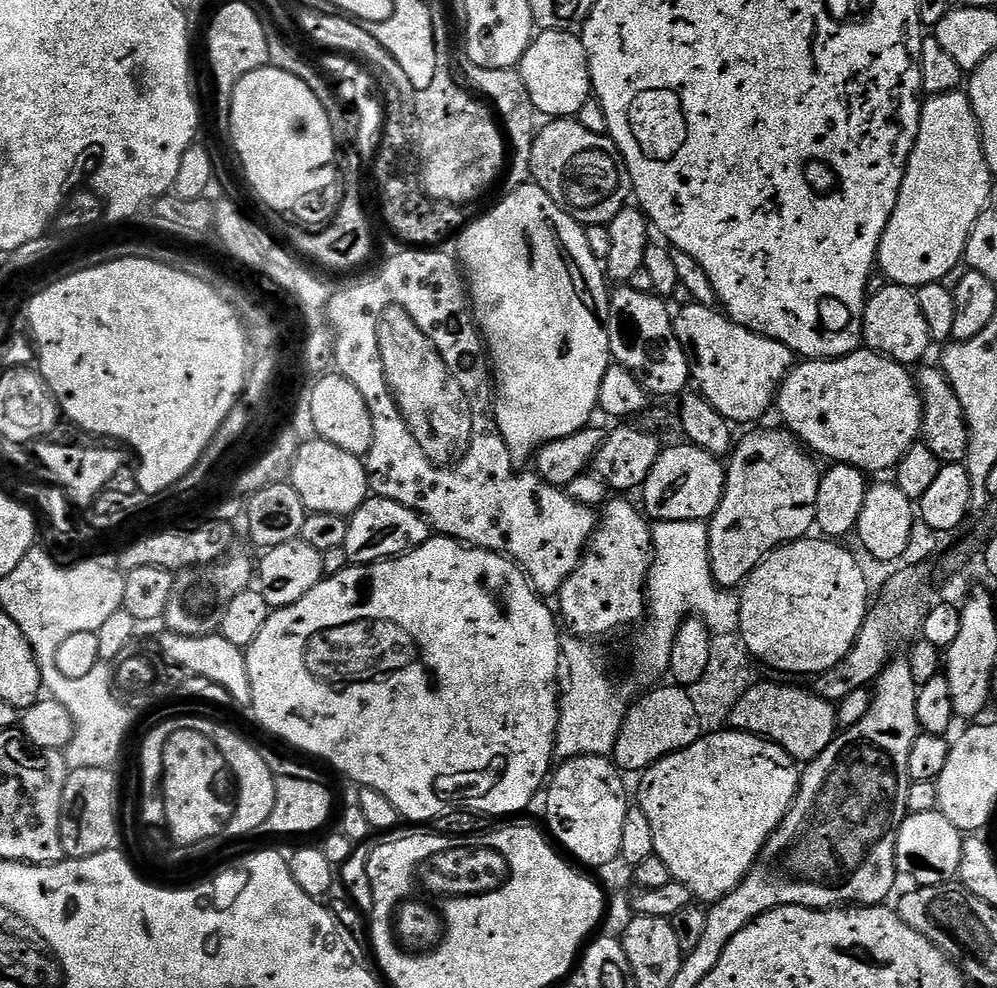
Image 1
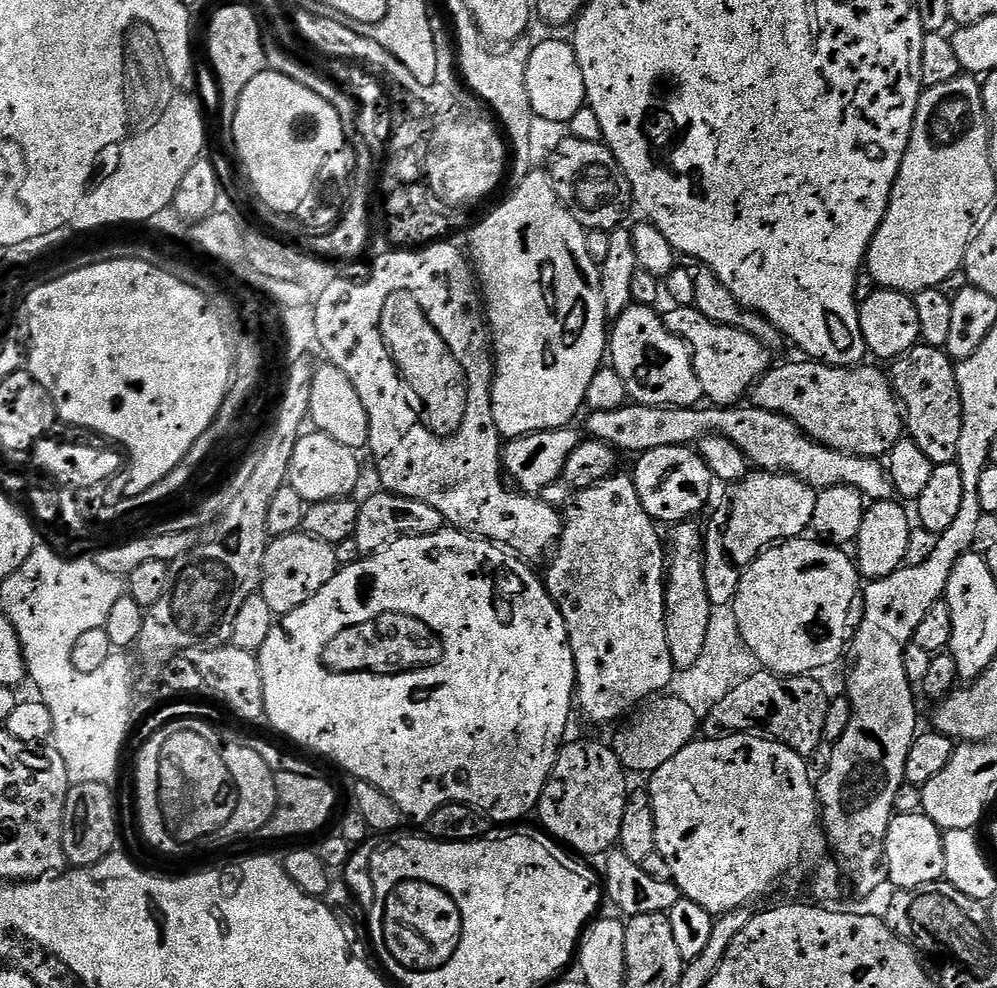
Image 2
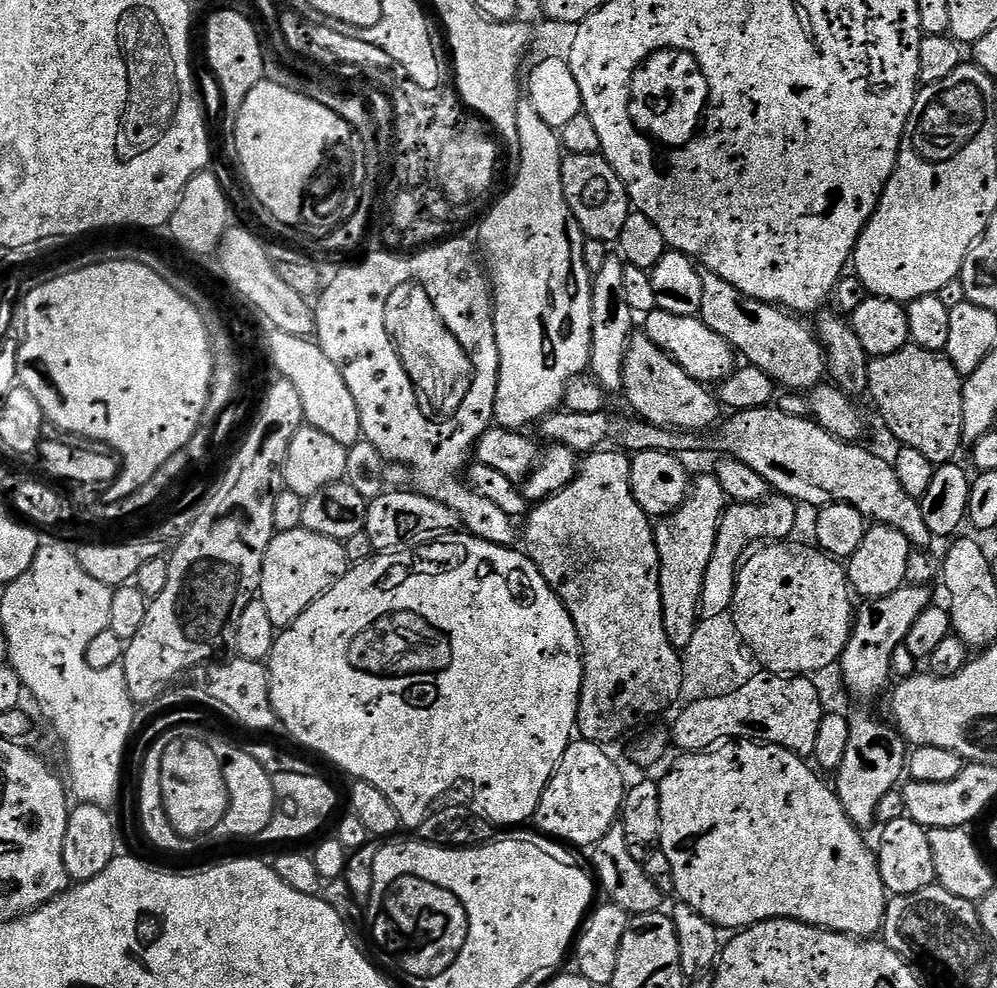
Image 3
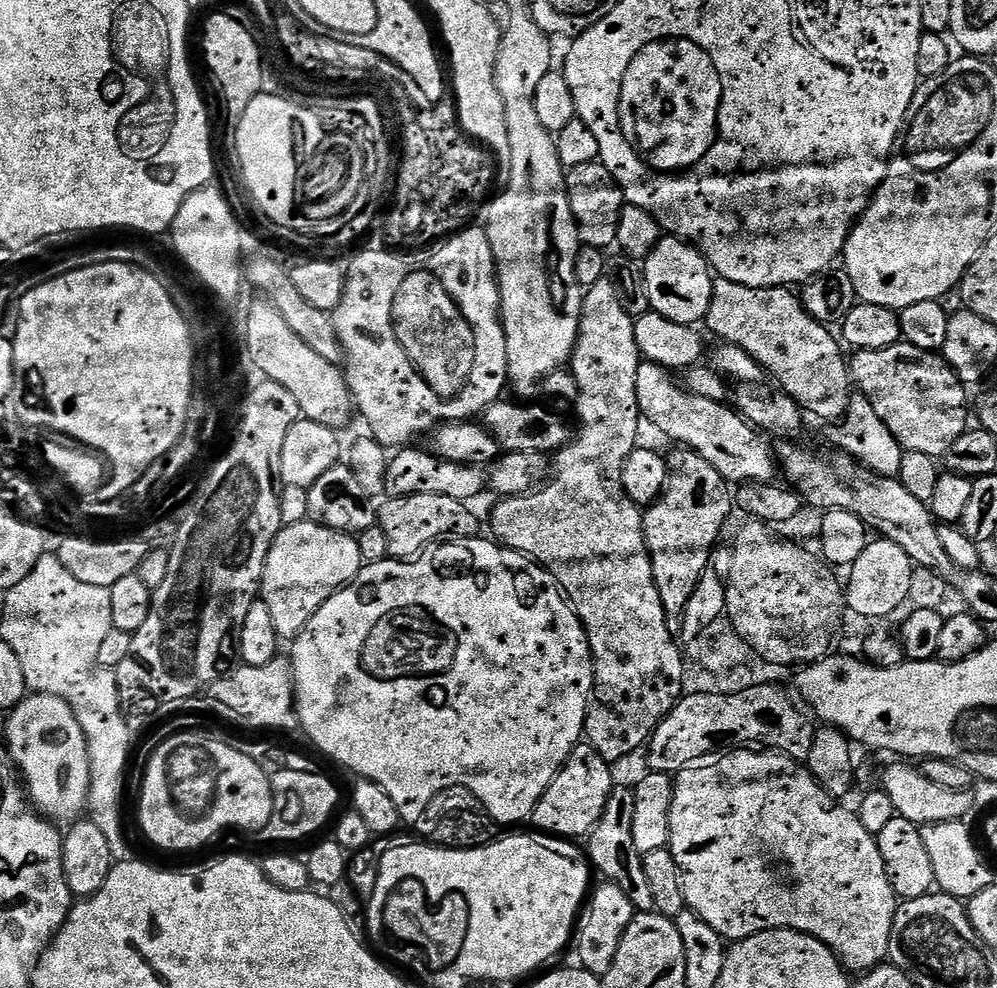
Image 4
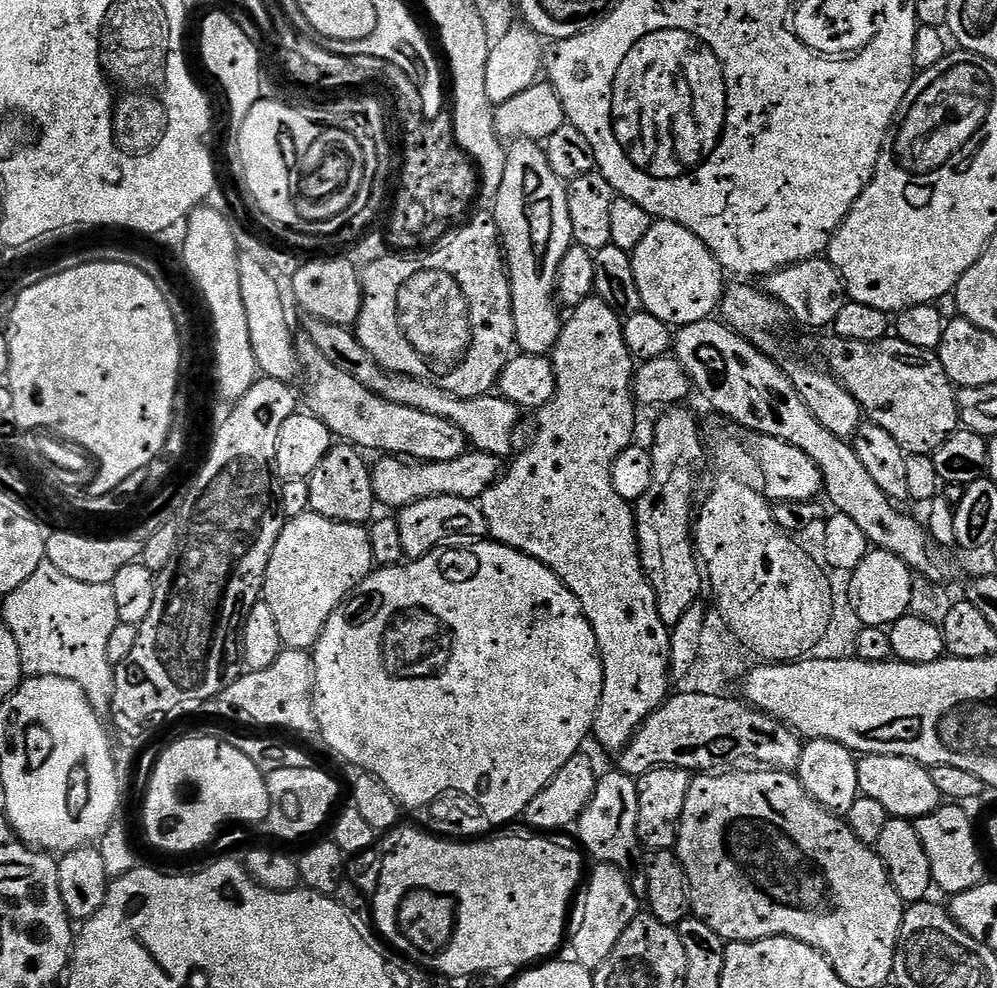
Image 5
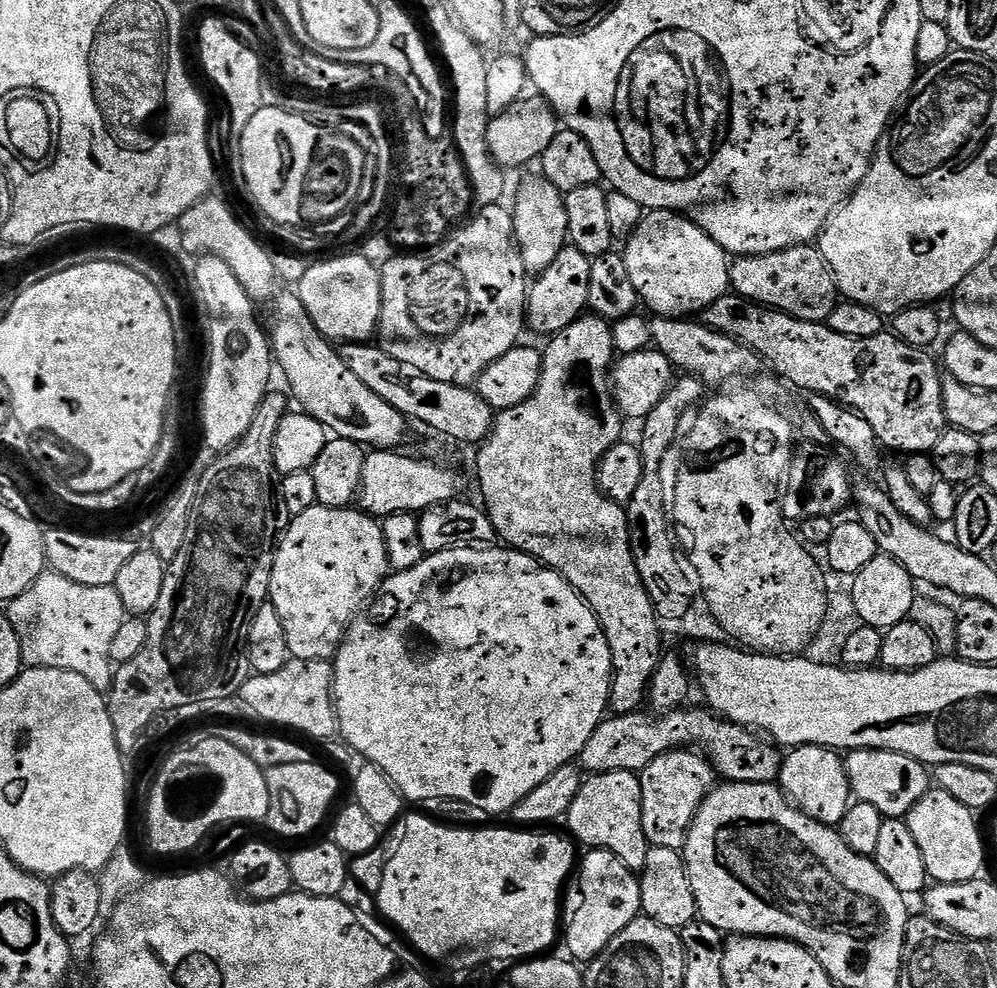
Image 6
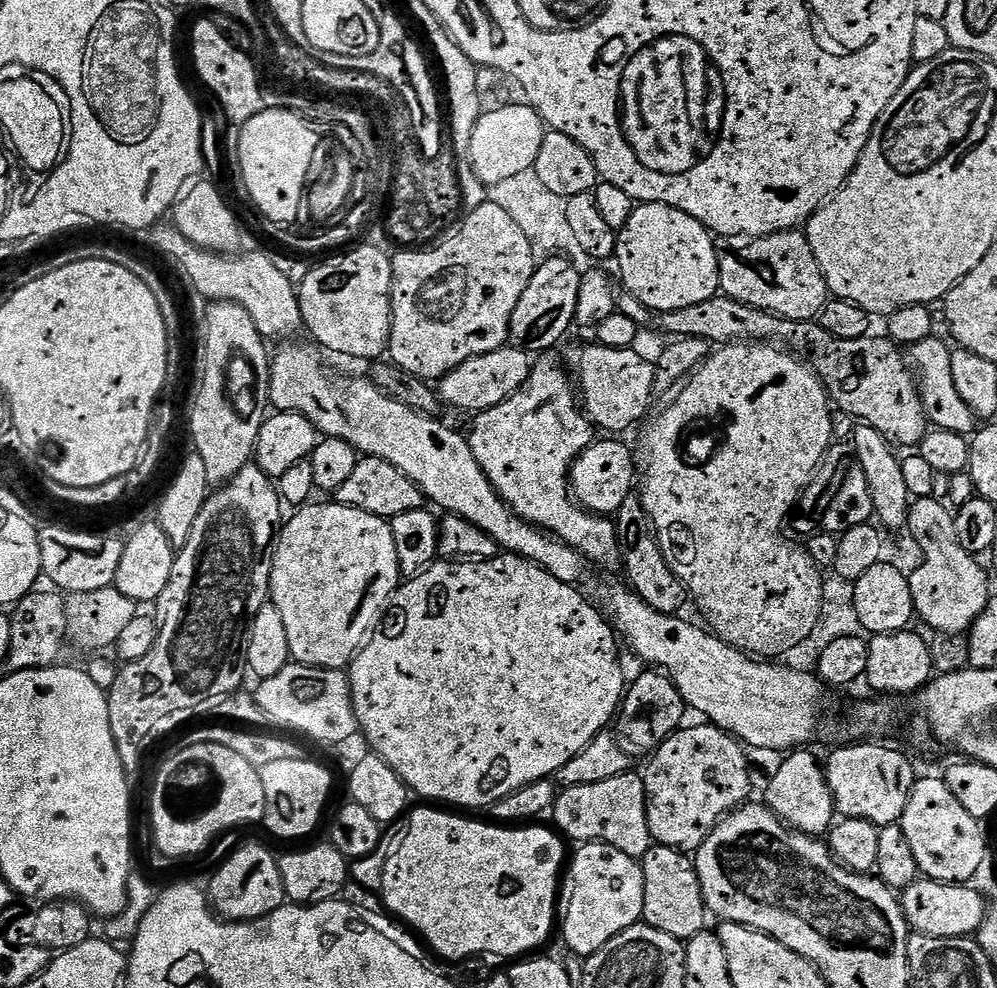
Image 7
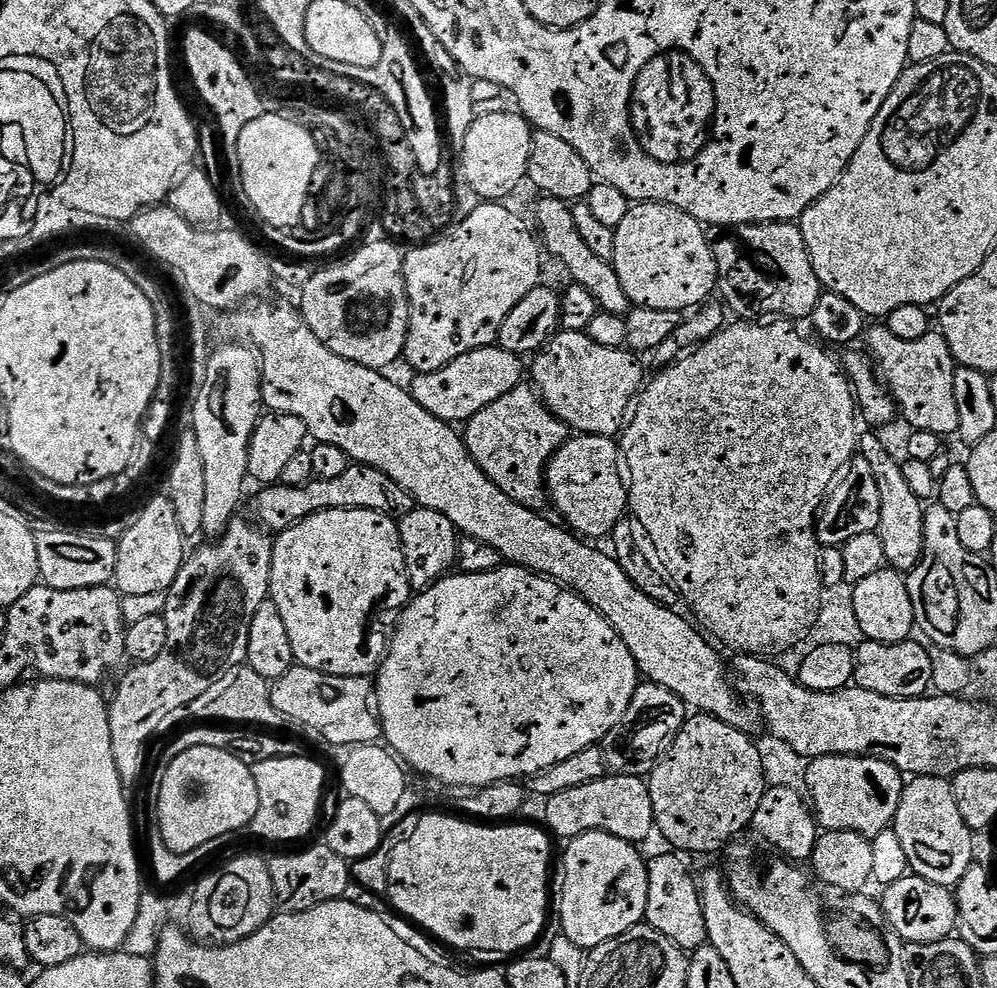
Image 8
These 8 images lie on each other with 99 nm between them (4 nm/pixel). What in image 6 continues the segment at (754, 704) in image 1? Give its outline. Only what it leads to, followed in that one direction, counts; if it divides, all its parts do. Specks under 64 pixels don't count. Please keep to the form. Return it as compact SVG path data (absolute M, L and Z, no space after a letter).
M692 707L657 716L652 714L643 716L643 711L640 710L631 714L609 715L601 720L594 734L590 734L590 742L582 746L578 757L579 767L588 774L597 772L638 774L663 752L699 750L712 765L717 777L725 781L737 784L771 784L779 781L782 756L771 743L763 744L760 741L763 739L755 731L739 728L738 725L703 707L700 707L701 709Z

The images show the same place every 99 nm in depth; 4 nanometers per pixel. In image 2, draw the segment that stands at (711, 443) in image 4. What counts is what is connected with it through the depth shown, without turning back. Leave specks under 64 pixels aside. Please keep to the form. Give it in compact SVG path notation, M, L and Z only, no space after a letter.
M629 304L610 324L607 355L610 367L626 386L637 404L659 408L695 408L705 399L702 386L694 374L692 351L664 325L664 317L647 304Z

